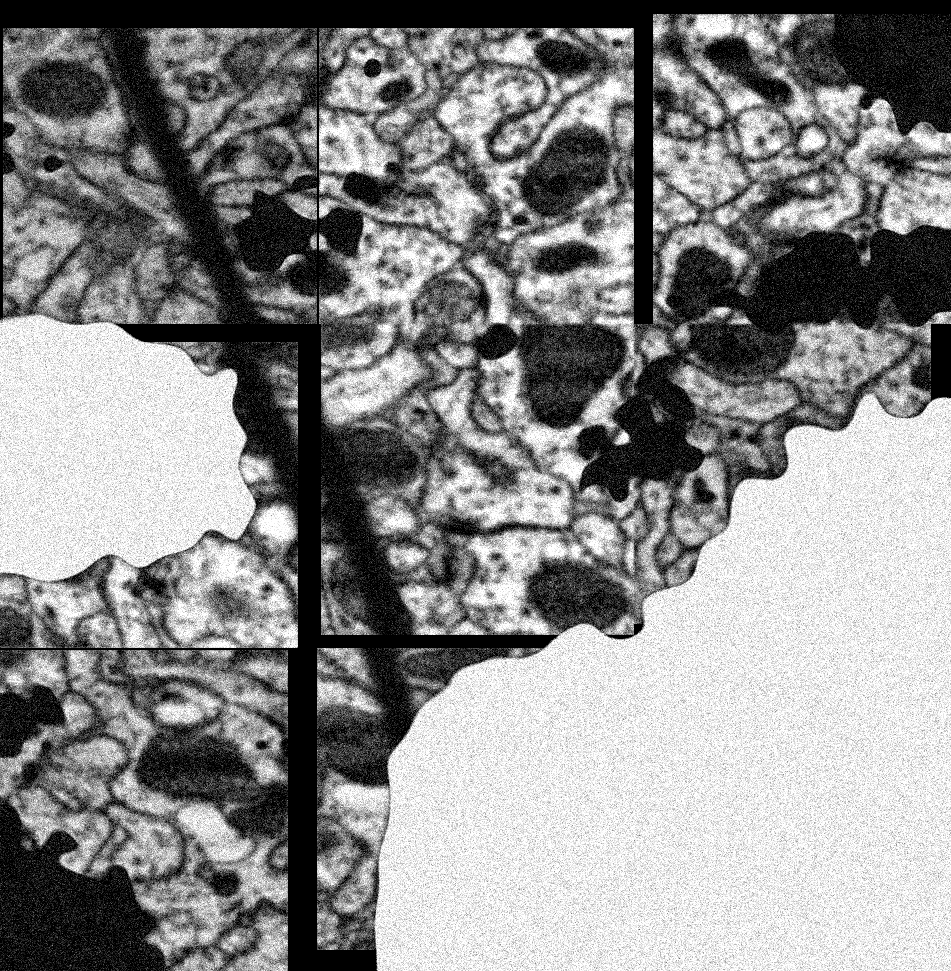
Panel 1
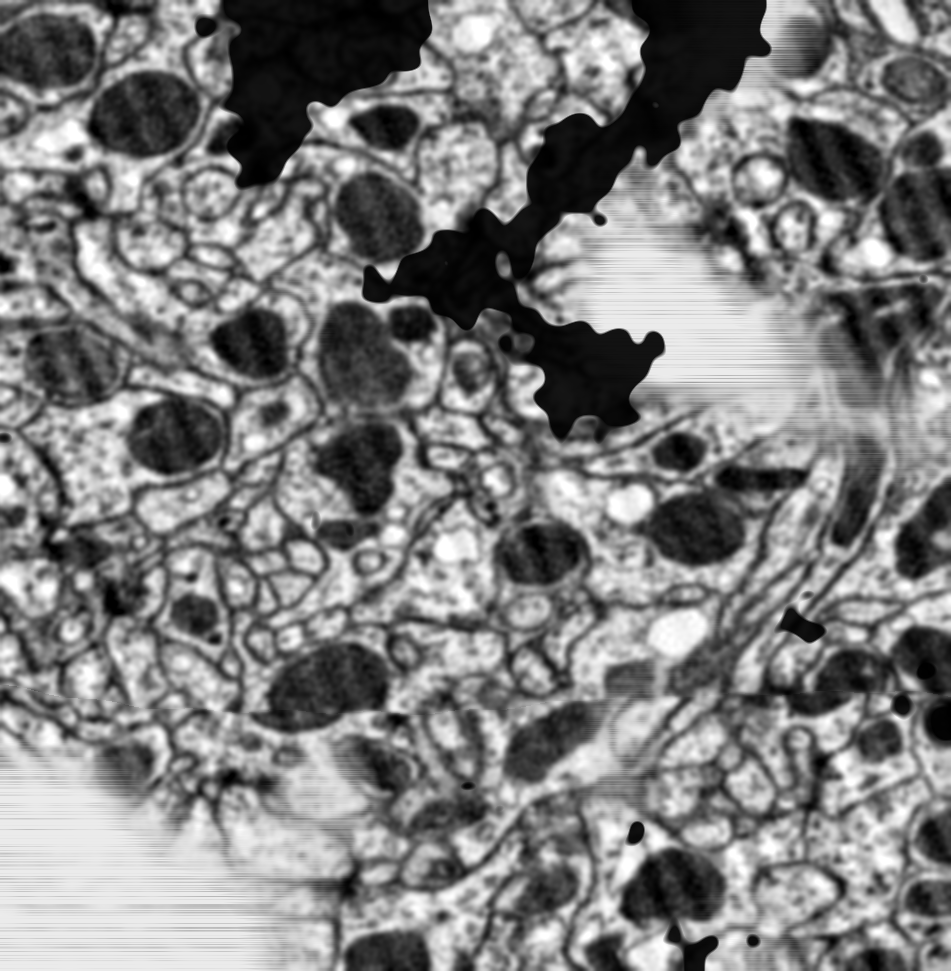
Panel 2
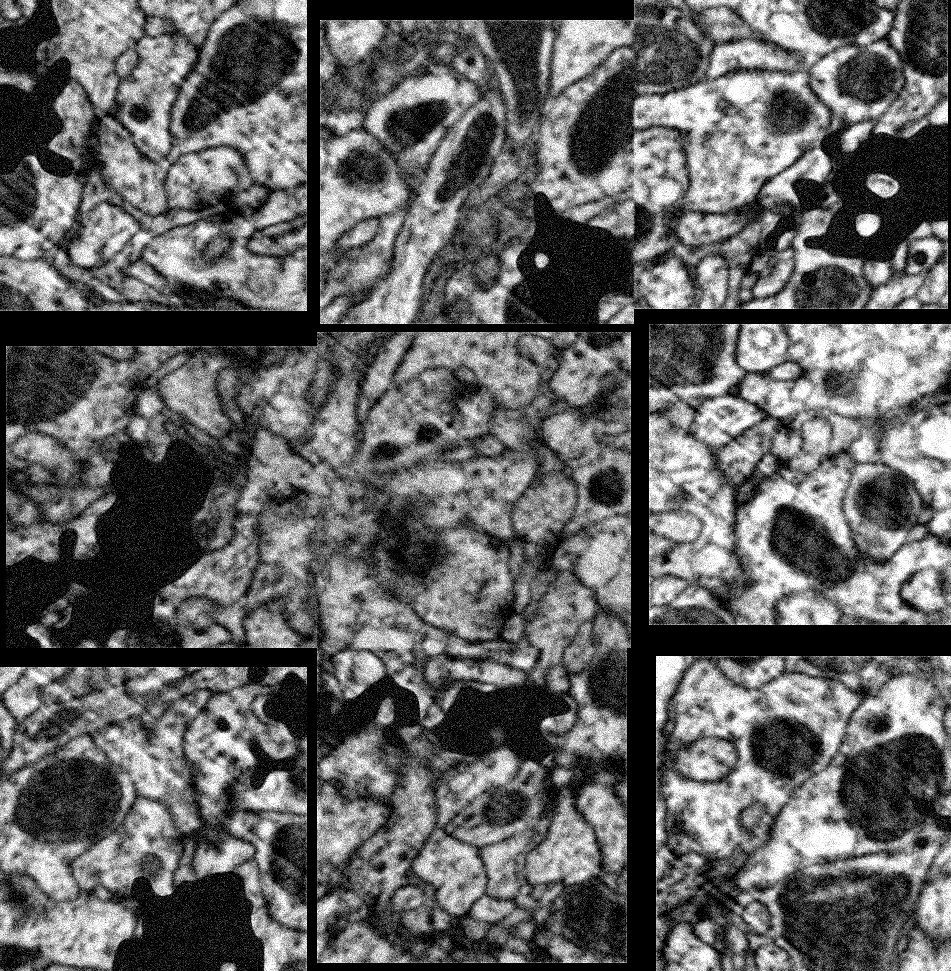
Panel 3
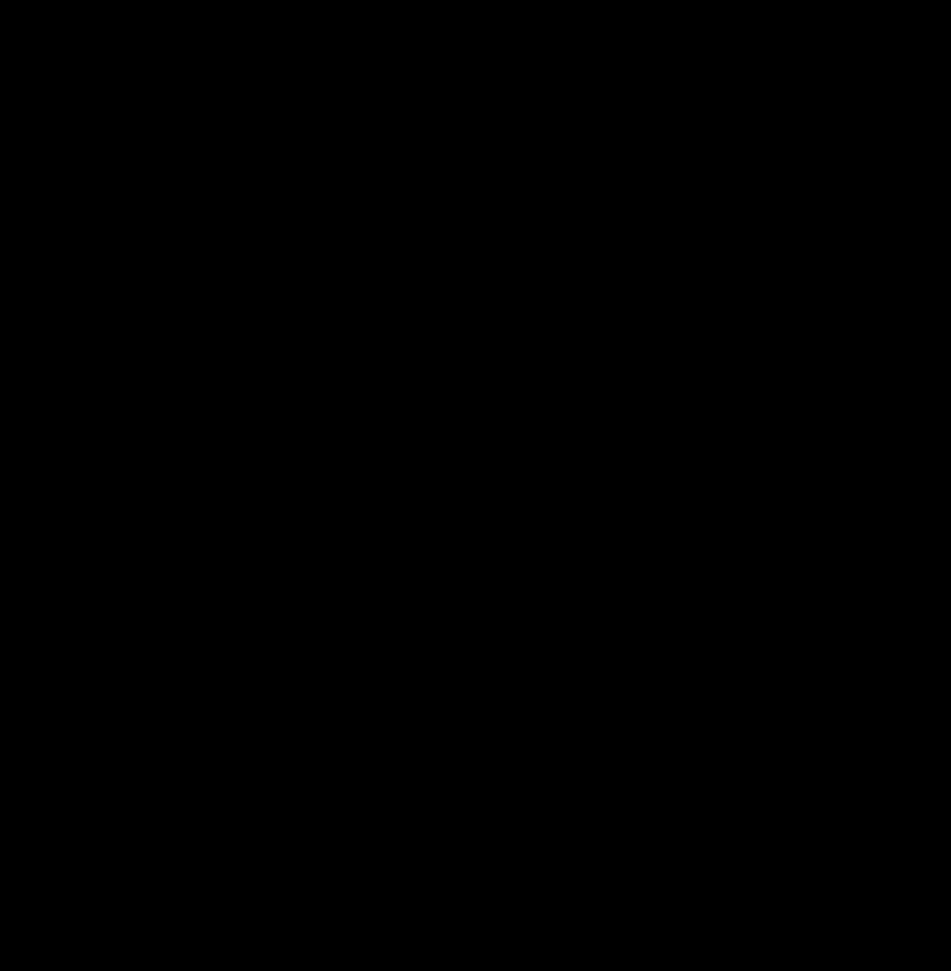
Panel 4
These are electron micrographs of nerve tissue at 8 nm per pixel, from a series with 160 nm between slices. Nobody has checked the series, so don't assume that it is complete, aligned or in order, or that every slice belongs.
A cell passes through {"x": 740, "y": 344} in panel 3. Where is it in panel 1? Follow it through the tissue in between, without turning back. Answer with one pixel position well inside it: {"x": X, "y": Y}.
{"x": 451, "y": 316}

